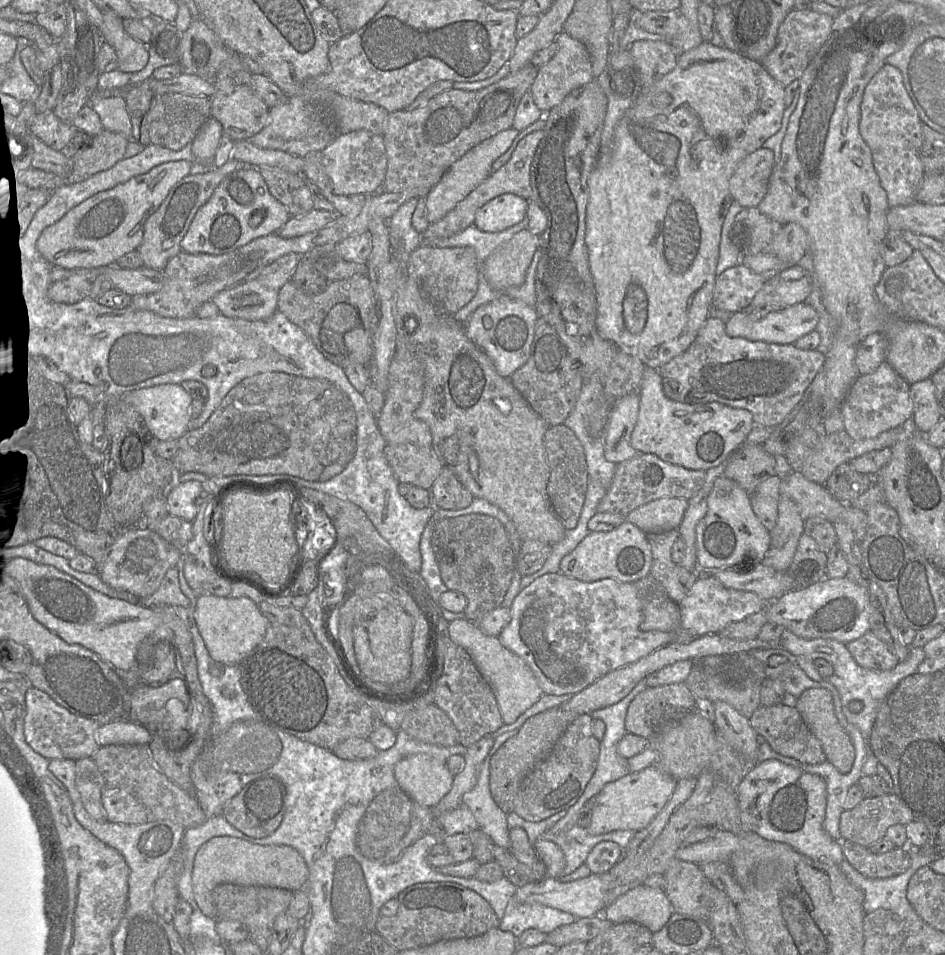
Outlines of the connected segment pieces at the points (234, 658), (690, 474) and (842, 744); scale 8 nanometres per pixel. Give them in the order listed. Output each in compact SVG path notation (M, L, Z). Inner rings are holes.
M200 594L194 619L210 657L223 665L239 665L262 641L269 622L259 606L248 598Z
M637 453L616 464L611 485L599 502L596 512L620 514L625 518L641 505L660 498L692 498L702 487L705 471L687 469L668 463L655 454Z
M809 688L796 699L796 709L809 730L819 740L827 761L843 774L848 773L855 760L855 749L846 730L840 725L834 710L831 693L825 688Z

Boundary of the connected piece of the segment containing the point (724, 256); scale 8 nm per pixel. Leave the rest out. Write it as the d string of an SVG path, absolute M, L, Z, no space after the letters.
M733 201L725 216L721 230L716 276L720 275L728 268L737 266L741 263L741 259L743 258L743 249L738 248L732 239L734 220L739 211L739 203Z

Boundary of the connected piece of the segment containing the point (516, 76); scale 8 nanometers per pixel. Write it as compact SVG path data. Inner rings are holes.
M528 64L482 89L464 91L452 88L433 97L424 106L414 110L399 110L389 113L383 133L387 169L380 191L393 193L415 189L422 192L423 197L426 197L450 166L467 151L482 141L512 127L517 106L523 95L530 91L537 73L538 68Z

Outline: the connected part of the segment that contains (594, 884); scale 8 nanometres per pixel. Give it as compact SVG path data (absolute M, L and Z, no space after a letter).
M601 875L589 876L571 882L561 882L558 878L544 879L517 887L514 897L519 897L521 903L540 903L547 907L570 913L576 918L588 918L601 915L605 906L606 884Z

